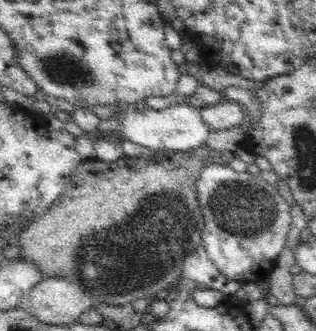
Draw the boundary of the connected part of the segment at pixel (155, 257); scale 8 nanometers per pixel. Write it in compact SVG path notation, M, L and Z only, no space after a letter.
M205 144L186 152L160 151L154 157L146 159L144 157L128 157L125 155L124 158L119 158L114 162L98 161L87 154L80 166L76 167L75 171L72 172L64 194L44 210L40 216L36 216L36 220L30 226L26 226L18 234L17 244L20 246L20 258L33 262L40 269L43 278L60 277L72 281L82 291L90 295L94 303L122 305L132 303L138 298L144 298L149 301L155 299L181 279L180 268L182 268L184 257L203 244L201 232L204 231L205 226L204 216L200 210L195 193L195 184L200 171L209 164L226 164L232 158L234 158L233 152L228 150L210 150L205 147Z

